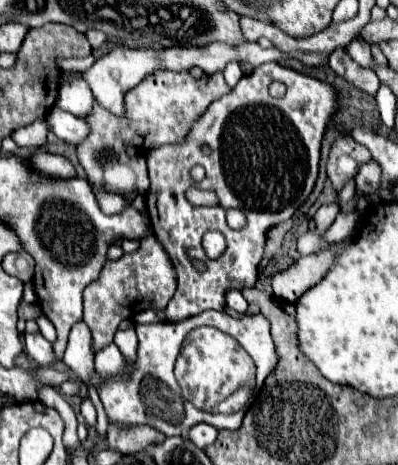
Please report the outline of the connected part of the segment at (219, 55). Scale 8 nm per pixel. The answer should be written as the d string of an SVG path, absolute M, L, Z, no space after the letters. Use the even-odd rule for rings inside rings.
M252 42L246 44L242 48L226 48L226 44L210 44L210 48L184 48L184 46L172 46L172 48L162 48L162 50L134 50L134 48L126 48L126 46L118 46L114 50L110 50L108 54L100 56L94 66L88 72L82 72L83 78L88 80L94 98L110 112L122 112L122 102L128 90L136 88L144 78L148 78L150 74L154 74L156 70L172 70L172 72L180 72L189 70L193 66L200 67L205 73L213 74L217 71L223 71L228 62L238 62L252 64L254 68L264 64L264 62L282 62L282 60L300 60L304 66L308 68L328 68L328 56L330 54L302 54L302 52L294 52L294 54L284 54L276 48L272 50L264 50L260 44Z

